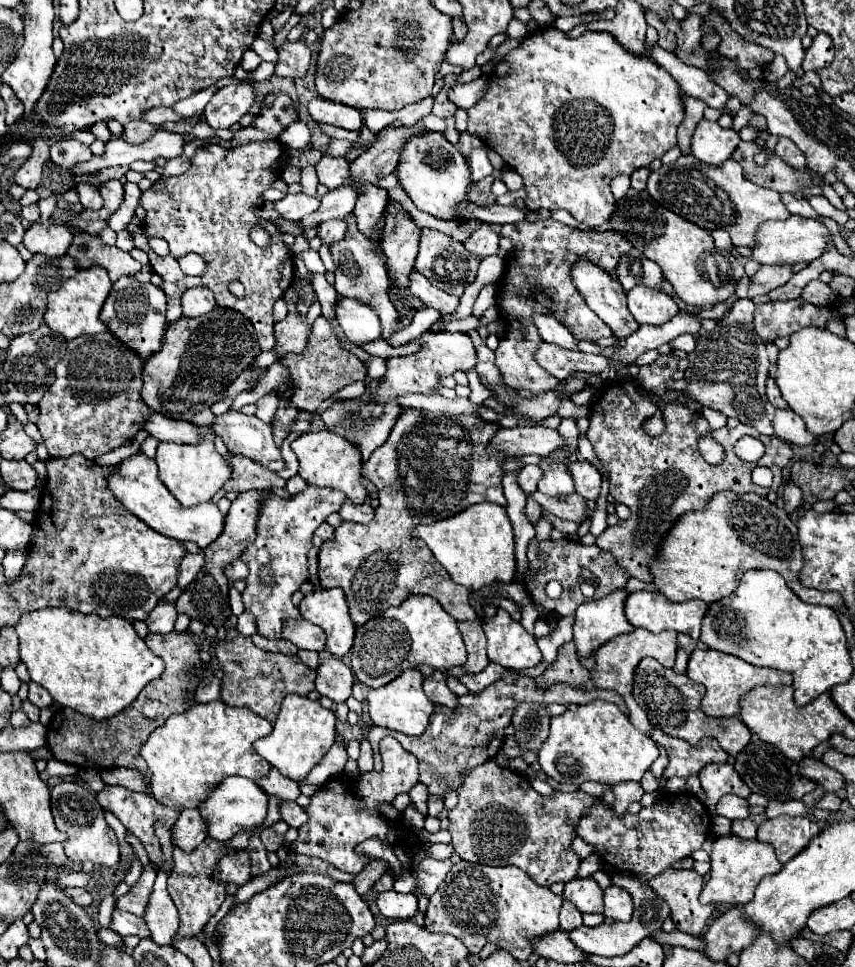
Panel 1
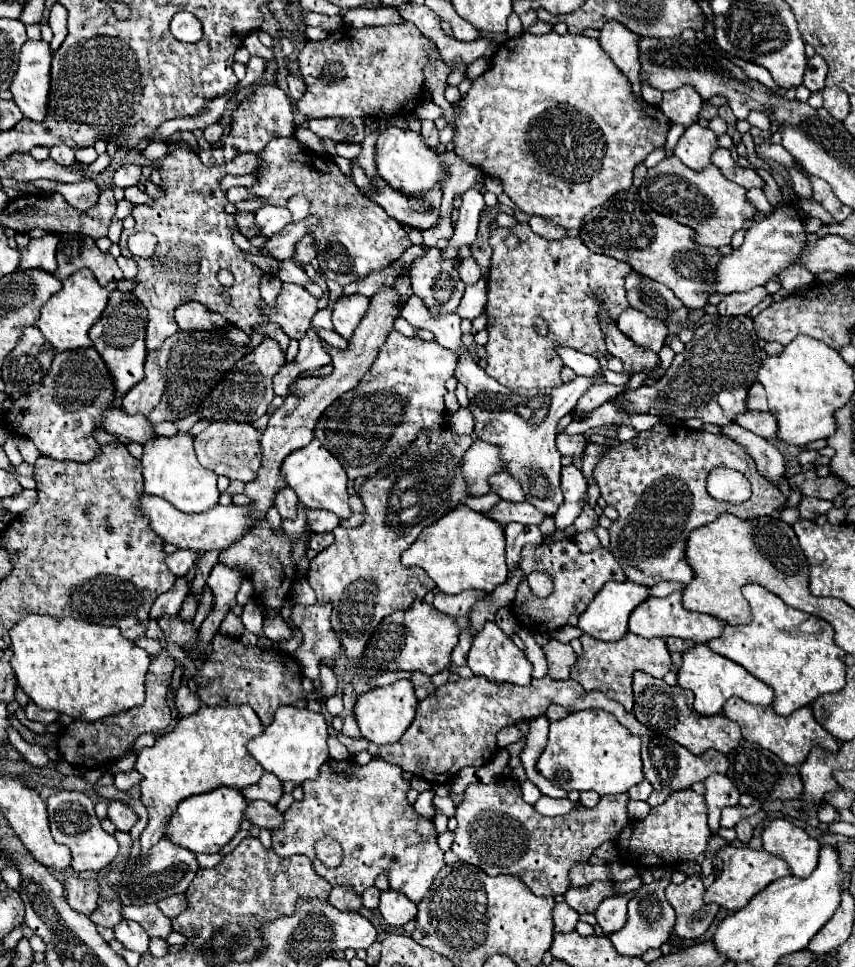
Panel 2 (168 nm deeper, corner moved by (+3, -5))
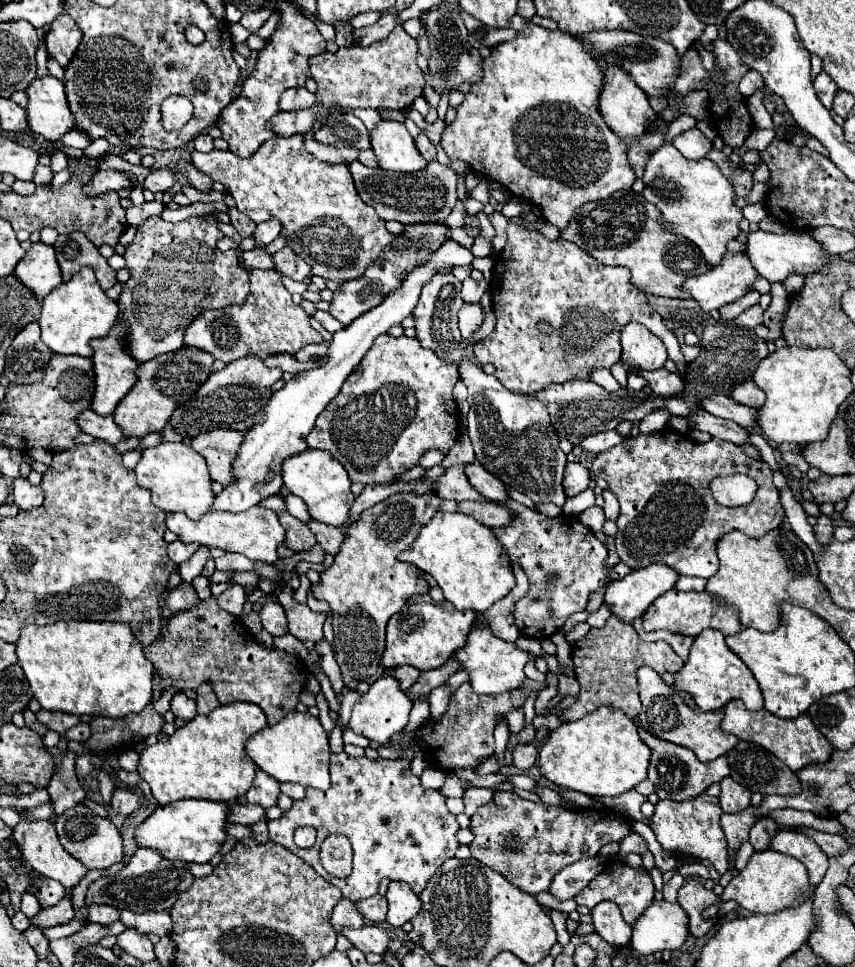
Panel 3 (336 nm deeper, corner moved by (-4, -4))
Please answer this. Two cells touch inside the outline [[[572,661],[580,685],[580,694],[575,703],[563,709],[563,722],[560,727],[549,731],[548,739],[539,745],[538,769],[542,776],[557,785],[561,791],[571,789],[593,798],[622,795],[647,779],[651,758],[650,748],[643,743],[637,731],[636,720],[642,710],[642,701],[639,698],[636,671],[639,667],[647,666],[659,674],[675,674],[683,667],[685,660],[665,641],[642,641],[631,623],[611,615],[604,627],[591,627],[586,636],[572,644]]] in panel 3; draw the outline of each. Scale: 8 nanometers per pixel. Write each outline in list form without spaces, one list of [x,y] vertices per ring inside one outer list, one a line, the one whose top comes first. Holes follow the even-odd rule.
[[[611,615],[604,627],[591,627],[586,636],[572,644],[572,661],[580,694],[575,703],[563,709],[563,722],[579,721],[603,706],[622,709],[630,719],[637,720],[637,715],[642,710],[637,669],[647,666],[659,674],[675,674],[685,663],[670,644],[662,640],[642,641],[631,623],[626,623],[614,615]]]
[[[599,707],[579,721],[562,722],[558,729],[549,731],[547,737],[548,739],[539,745],[538,769],[542,776],[557,785],[561,791],[571,789],[593,798],[610,798],[634,789],[636,784],[647,779],[647,770],[651,758],[650,748],[640,739],[636,720],[630,719],[622,709]]]

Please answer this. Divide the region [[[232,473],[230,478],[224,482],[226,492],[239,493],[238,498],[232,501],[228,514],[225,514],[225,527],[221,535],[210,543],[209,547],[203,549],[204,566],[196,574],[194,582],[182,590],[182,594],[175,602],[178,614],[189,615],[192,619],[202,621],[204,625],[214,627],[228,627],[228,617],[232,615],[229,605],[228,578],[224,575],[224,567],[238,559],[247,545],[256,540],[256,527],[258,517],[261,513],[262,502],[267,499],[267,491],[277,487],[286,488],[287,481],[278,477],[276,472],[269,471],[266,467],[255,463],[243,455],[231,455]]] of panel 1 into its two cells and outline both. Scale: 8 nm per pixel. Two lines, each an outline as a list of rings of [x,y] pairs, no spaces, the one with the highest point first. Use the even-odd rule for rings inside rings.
[[[231,455],[232,473],[224,482],[226,492],[242,493],[246,490],[271,491],[277,487],[286,488],[287,481],[278,477],[276,472],[255,463],[243,455]]]
[[[246,490],[239,493],[238,498],[232,501],[228,514],[225,514],[225,527],[221,535],[203,549],[204,566],[196,574],[194,582],[182,590],[182,594],[175,602],[178,614],[189,615],[192,619],[202,621],[204,625],[214,627],[228,627],[228,617],[232,615],[229,605],[228,578],[224,575],[224,567],[238,559],[247,545],[256,540],[256,527],[261,513],[262,502],[267,499],[265,490]]]

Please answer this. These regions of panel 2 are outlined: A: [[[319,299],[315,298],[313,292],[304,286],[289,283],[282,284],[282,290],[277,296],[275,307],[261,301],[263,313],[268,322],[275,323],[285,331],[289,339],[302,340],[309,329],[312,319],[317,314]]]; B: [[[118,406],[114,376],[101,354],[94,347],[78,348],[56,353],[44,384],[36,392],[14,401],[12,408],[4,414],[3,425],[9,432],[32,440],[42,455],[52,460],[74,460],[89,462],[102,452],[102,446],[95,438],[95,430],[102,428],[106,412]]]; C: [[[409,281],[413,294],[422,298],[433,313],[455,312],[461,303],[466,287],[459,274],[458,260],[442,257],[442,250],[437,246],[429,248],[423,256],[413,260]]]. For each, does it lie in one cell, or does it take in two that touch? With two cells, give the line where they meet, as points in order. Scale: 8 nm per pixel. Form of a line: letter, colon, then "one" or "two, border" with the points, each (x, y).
A: one
B: one
C: one

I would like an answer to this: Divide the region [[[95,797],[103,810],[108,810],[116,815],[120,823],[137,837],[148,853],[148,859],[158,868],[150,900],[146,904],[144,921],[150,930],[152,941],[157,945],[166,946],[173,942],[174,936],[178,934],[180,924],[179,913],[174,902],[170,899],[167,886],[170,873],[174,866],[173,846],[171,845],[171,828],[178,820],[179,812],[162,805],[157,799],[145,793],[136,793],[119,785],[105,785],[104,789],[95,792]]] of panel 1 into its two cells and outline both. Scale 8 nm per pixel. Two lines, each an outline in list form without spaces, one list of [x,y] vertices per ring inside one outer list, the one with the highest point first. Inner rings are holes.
[[[107,784],[102,791],[95,792],[94,794],[100,806],[103,807],[103,810],[114,813],[116,818],[120,820],[120,823],[126,827],[126,830],[131,831],[135,837],[142,841],[144,849],[148,853],[149,861],[157,867],[161,867],[163,863],[162,848],[160,848],[158,837],[155,834],[155,823],[160,822],[171,829],[178,820],[179,812],[166,807],[166,805],[162,805],[152,794],[136,793],[119,785]]]
[[[156,822],[155,834],[162,848],[163,863],[158,868],[143,918],[150,930],[152,941],[157,945],[166,946],[172,944],[180,924],[179,913],[167,890],[169,876],[174,866],[173,846],[171,830],[166,825]]]

